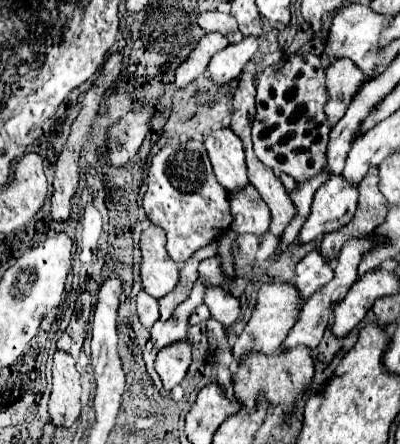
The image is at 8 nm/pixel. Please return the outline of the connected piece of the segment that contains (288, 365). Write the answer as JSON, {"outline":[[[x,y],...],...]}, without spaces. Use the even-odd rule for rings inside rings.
{"outline":[[[287,348],[287,352],[277,352],[275,356],[263,356],[263,352],[253,352],[251,356],[247,356],[247,360],[239,362],[231,380],[233,380],[235,396],[245,406],[245,410],[251,410],[257,394],[263,392],[265,398],[269,402],[275,402],[283,412],[293,412],[297,400],[311,384],[313,372],[315,368],[309,348]]]}

